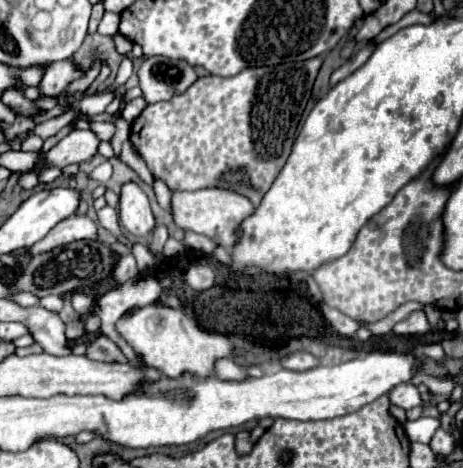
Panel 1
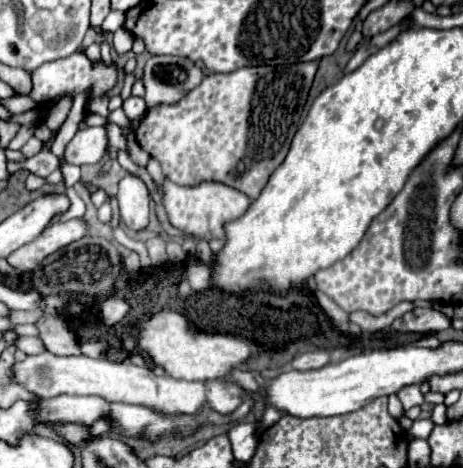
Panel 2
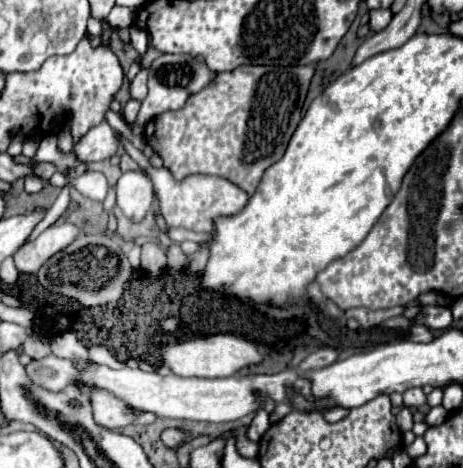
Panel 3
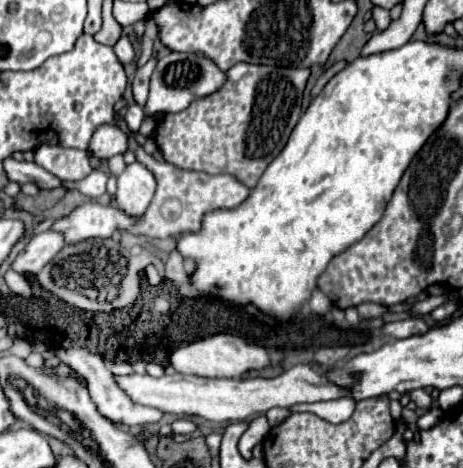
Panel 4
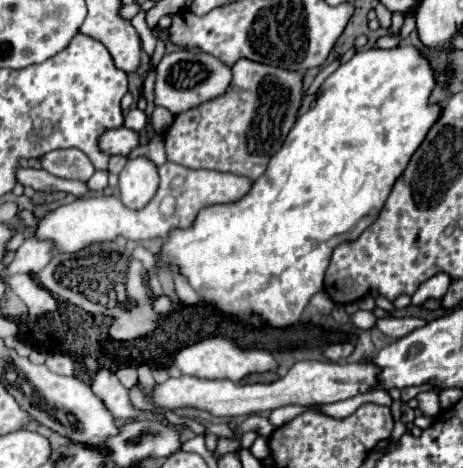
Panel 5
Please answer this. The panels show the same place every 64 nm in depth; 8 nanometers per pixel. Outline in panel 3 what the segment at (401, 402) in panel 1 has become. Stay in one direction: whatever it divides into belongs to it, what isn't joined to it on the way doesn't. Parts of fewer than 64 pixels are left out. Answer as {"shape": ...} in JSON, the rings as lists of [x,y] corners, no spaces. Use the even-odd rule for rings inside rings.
{"shape":[[[410,388],[404,392],[404,406],[424,406],[426,404],[426,394],[422,388]]]}

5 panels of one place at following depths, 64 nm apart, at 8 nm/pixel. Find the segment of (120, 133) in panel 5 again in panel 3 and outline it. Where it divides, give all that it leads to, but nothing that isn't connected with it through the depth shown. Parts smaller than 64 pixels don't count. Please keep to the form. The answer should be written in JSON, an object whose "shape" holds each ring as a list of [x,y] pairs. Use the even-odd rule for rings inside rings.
{"shape":[[[108,122],[98,124],[96,128],[90,128],[86,136],[78,144],[74,144],[74,152],[84,162],[98,162],[112,158],[120,148],[118,134],[110,128]]]}

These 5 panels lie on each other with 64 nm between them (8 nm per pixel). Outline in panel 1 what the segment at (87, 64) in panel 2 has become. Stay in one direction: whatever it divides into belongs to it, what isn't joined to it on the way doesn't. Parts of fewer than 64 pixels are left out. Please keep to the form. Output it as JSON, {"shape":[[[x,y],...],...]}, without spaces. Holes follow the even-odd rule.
{"shape":[[[74,60],[52,62],[44,68],[44,76],[38,84],[42,96],[60,96],[74,80],[82,78],[86,72]]]}

